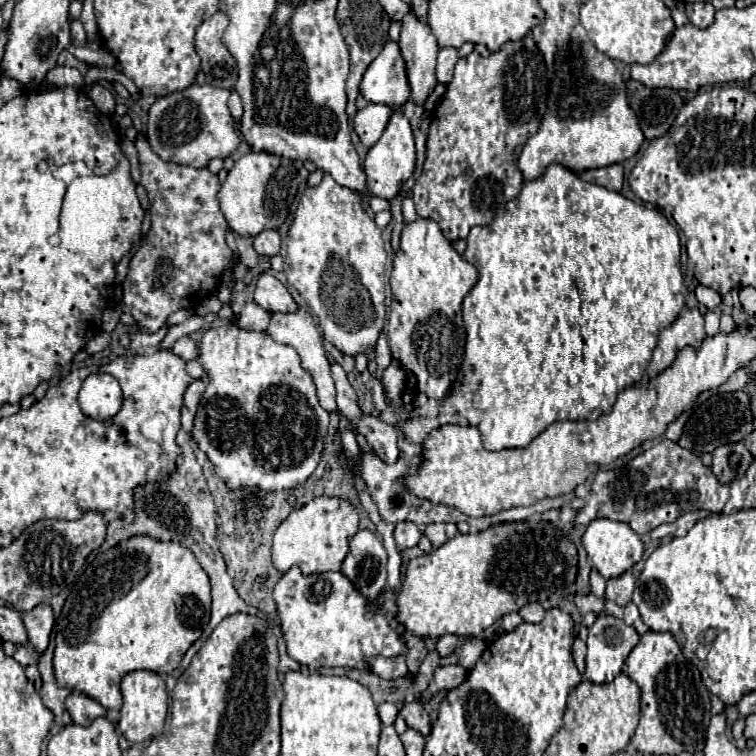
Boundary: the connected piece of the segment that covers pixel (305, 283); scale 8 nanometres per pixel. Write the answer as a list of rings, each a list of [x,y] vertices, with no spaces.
[[[325,173],[317,187],[307,187],[301,203],[297,207],[295,219],[287,233],[287,257],[283,273],[291,287],[295,287],[301,297],[309,303],[313,313],[319,317],[319,325],[329,343],[333,343],[345,355],[373,353],[377,345],[377,337],[385,327],[387,311],[385,311],[385,247],[381,229],[375,221],[363,211],[361,199],[355,191],[341,187],[335,179]]]

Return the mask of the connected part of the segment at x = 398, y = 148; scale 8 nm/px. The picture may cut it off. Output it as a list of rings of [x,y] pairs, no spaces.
[[[395,111],[391,115],[385,133],[369,149],[369,153],[363,161],[363,169],[365,169],[365,175],[367,175],[367,193],[371,197],[381,197],[381,199],[387,199],[387,201],[391,201],[401,191],[403,183],[407,183],[407,179],[413,175],[413,171],[415,171],[413,133],[411,133],[409,121],[399,111]]]

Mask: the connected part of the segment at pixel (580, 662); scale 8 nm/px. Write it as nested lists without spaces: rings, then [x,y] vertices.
[[[576,637],[572,646],[572,655],[573,659],[575,659],[575,663],[577,663],[577,669],[579,670],[579,673],[583,673],[583,671],[585,671],[586,652],[586,643],[579,637]]]

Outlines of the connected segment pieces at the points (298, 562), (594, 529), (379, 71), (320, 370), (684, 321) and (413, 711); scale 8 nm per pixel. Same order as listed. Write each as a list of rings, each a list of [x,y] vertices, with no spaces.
[[[317,497],[307,505],[289,513],[289,517],[277,527],[273,535],[273,565],[279,573],[299,567],[305,575],[339,571],[345,555],[349,553],[349,541],[359,529],[357,511],[351,503],[337,497]]]
[[[595,519],[587,525],[587,531],[583,535],[583,545],[589,553],[591,565],[605,577],[605,579],[615,579],[623,575],[627,569],[631,569],[641,557],[643,557],[643,541],[639,535],[627,525],[627,523],[617,523],[611,519]]]
[[[389,41],[377,59],[367,67],[359,93],[369,103],[381,103],[395,109],[409,101],[411,91],[405,73],[405,61],[399,53],[397,43]]]
[[[299,307],[297,313],[273,313],[271,315],[271,325],[267,329],[267,333],[277,341],[277,343],[285,343],[285,345],[291,345],[295,347],[295,351],[299,353],[301,357],[301,365],[305,371],[311,373],[315,385],[317,385],[317,397],[319,397],[319,403],[323,409],[327,411],[335,411],[337,405],[335,405],[335,383],[333,383],[333,377],[331,377],[331,365],[325,357],[325,347],[323,347],[323,339],[319,335],[319,329],[313,321],[313,317],[303,309]]]
[[[683,309],[677,321],[659,333],[659,343],[653,349],[653,359],[647,367],[649,379],[665,371],[665,367],[671,367],[673,359],[683,347],[687,345],[701,347],[703,339],[705,329],[703,329],[703,315],[699,313],[699,309]]]
[[[419,701],[405,705],[399,715],[407,721],[407,725],[409,725],[411,729],[419,731],[421,735],[429,735],[429,731],[431,731],[431,719],[429,719],[427,711],[423,709],[423,705],[421,705]]]

